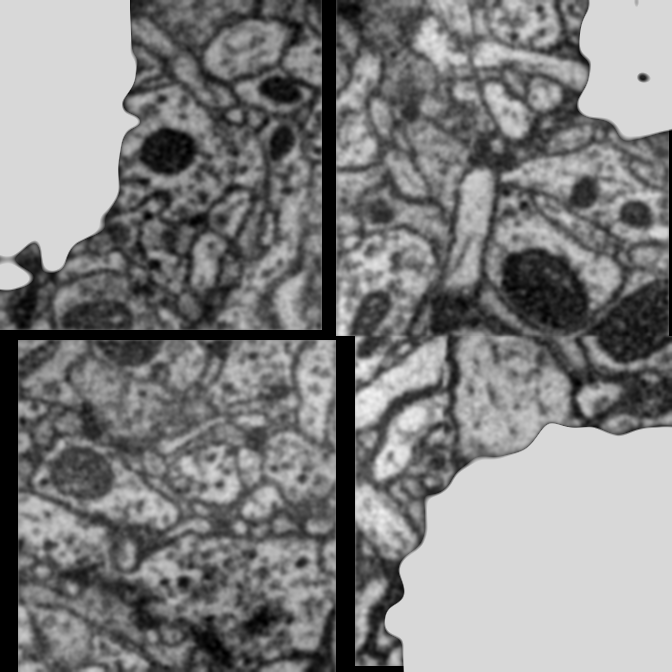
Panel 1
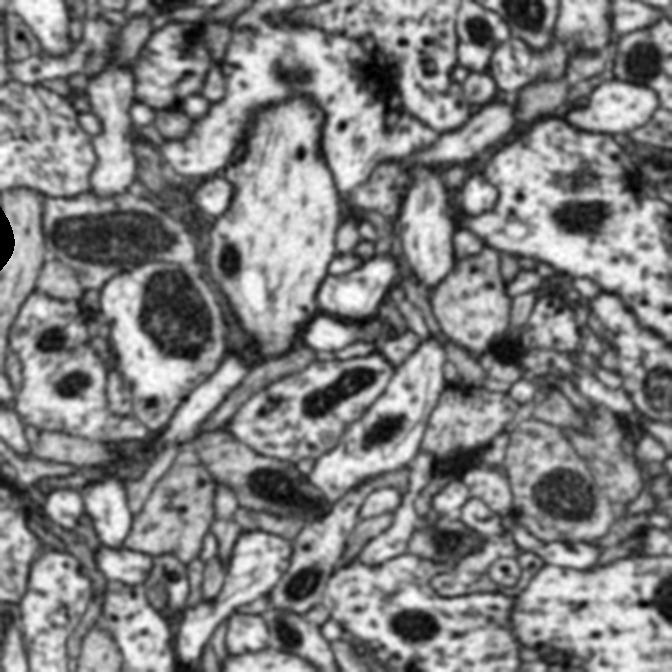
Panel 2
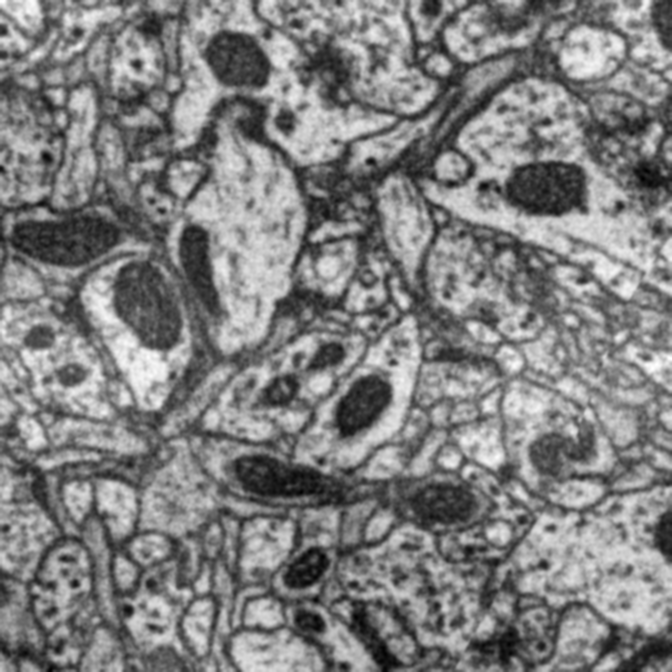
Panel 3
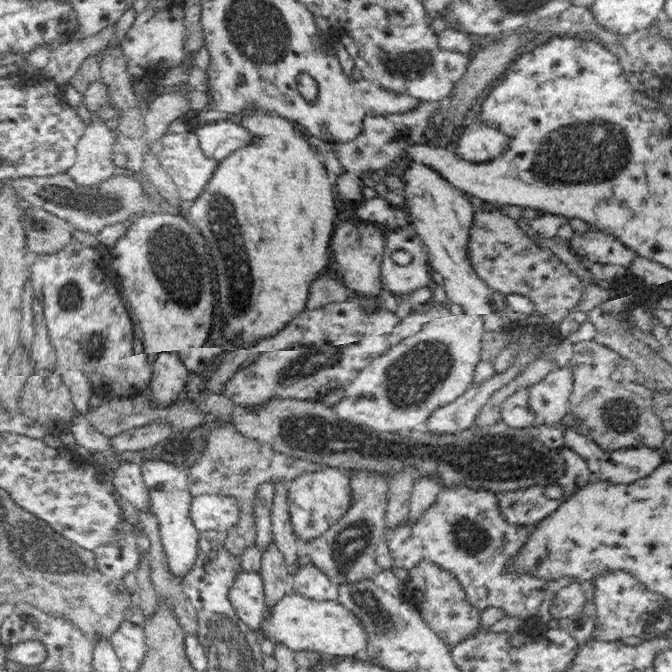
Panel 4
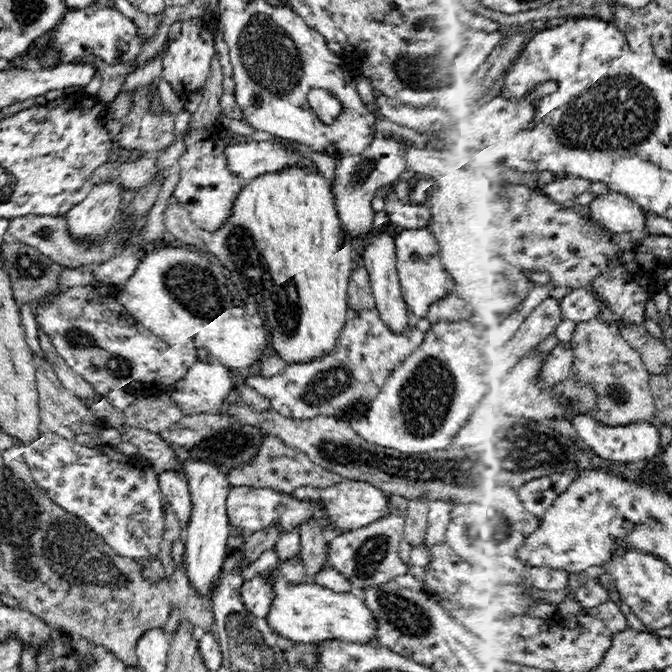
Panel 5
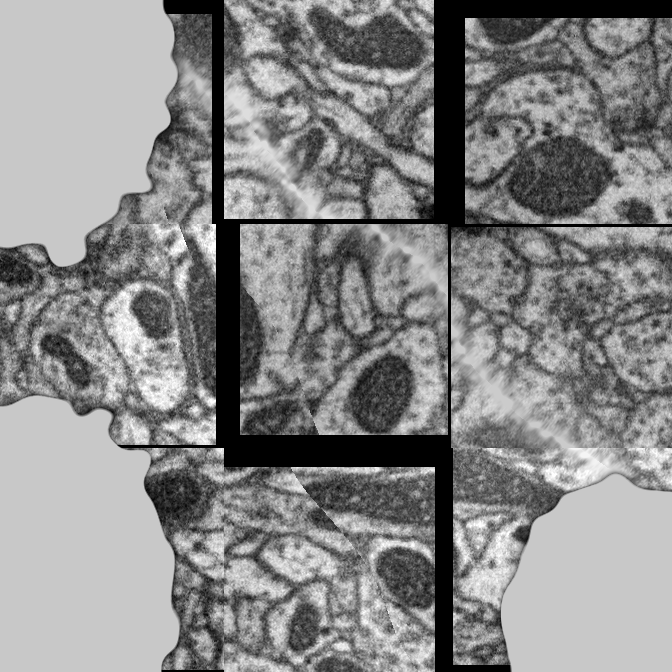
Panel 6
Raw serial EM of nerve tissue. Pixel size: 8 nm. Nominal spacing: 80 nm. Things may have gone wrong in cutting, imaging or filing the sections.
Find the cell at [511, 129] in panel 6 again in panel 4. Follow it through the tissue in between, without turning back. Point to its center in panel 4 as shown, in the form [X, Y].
[477, 143]

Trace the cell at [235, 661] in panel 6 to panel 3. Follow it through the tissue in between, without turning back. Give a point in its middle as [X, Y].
[281, 656]

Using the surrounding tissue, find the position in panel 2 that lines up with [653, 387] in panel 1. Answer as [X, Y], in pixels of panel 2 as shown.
[142, 176]

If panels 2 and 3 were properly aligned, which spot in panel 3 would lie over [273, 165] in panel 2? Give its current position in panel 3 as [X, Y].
[231, 146]

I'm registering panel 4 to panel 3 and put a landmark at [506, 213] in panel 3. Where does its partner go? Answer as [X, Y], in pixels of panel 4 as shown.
[541, 185]

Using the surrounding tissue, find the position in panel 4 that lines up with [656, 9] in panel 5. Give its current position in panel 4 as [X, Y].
[651, 31]

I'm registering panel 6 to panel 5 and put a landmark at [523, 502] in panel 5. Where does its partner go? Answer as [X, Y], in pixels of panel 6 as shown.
[467, 533]

